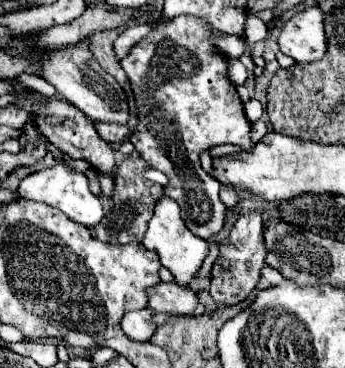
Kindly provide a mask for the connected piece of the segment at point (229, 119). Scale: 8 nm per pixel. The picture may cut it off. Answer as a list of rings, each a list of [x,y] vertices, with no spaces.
[[[198,16],[160,20],[152,32],[122,60],[136,100],[138,124],[128,140],[148,164],[168,176],[164,196],[180,204],[184,224],[202,240],[224,228],[226,206],[220,200],[196,200],[196,184],[202,178],[200,152],[218,144],[252,148],[250,122],[244,114],[236,86],[228,78],[228,58],[214,44],[212,26]]]

